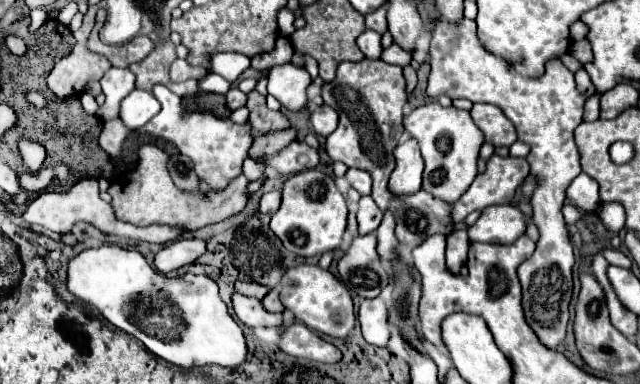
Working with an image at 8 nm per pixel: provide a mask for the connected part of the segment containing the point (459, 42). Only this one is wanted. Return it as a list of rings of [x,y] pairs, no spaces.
[[[436,19],[430,41],[430,57],[432,71],[426,87],[428,97],[436,99],[440,95],[448,95],[450,99],[464,97],[474,103],[492,103],[514,123],[518,139],[530,145],[526,161],[530,163],[530,175],[538,179],[538,187],[534,189],[530,203],[534,209],[532,221],[540,231],[540,241],[536,243],[534,255],[518,267],[518,277],[524,291],[522,307],[528,325],[546,347],[556,349],[566,335],[574,265],[562,205],[566,201],[566,187],[582,171],[580,153],[574,143],[574,129],[582,123],[586,97],[578,93],[574,73],[570,73],[558,59],[546,63],[546,73],[542,77],[526,79],[506,61],[488,57],[486,49],[478,41],[476,23],[470,19],[462,19],[462,23]]]

